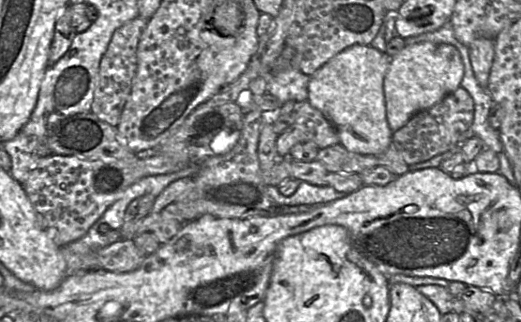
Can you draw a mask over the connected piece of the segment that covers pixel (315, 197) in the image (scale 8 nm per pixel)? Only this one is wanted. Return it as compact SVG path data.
M300 182L297 190L291 196L282 195L278 186L268 186L267 193L275 204L286 206L319 205L348 195L345 192L336 191L331 186L318 186L307 182Z

